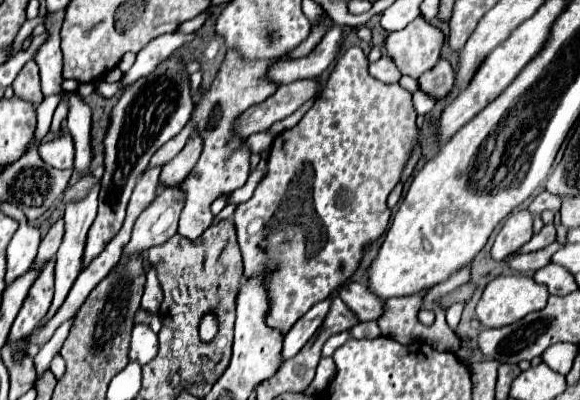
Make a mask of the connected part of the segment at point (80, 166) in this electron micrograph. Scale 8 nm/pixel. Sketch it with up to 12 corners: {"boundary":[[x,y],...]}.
{"boundary":[[68,93],[68,131],[74,139],[74,167],[90,167],[90,107]]}

